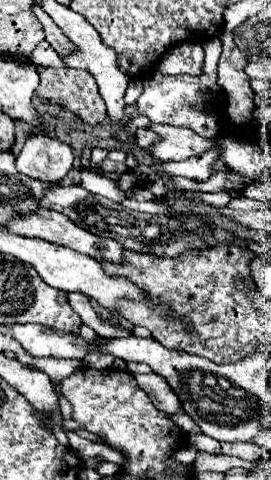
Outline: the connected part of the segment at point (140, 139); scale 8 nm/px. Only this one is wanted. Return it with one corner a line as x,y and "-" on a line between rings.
146,127
138,129
138,133
136,133
136,143
138,143
142,149
148,149
154,141
158,141
158,137
154,137
154,133
150,133
150,129
146,129

